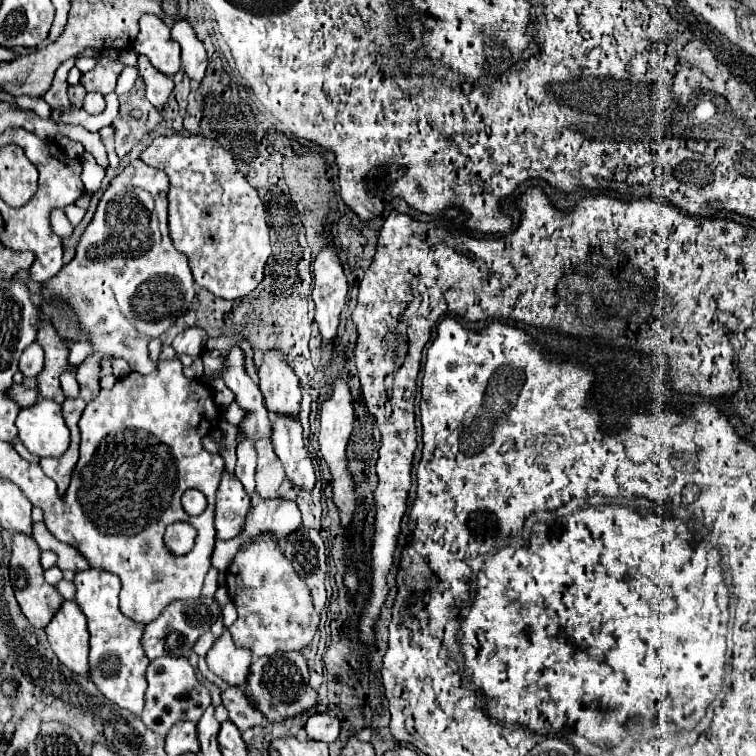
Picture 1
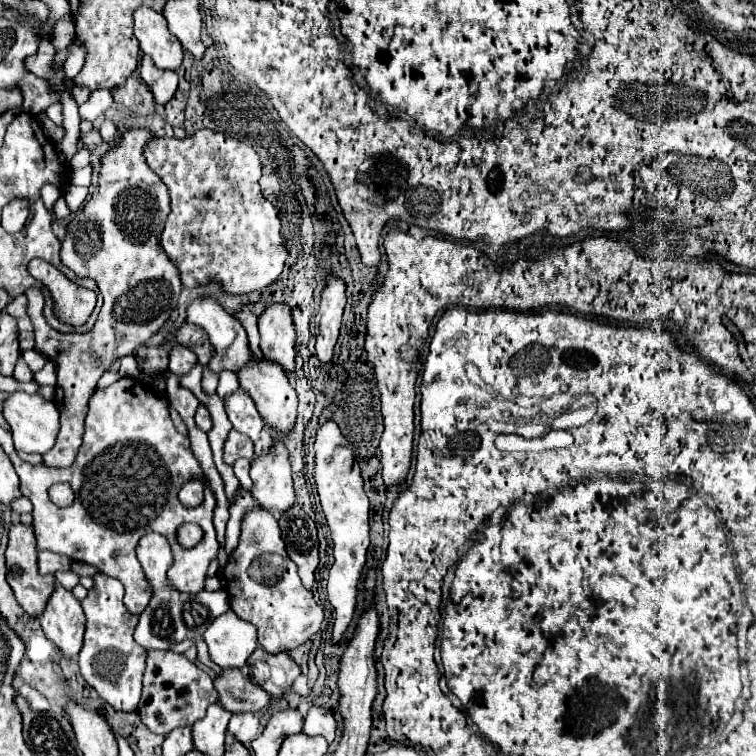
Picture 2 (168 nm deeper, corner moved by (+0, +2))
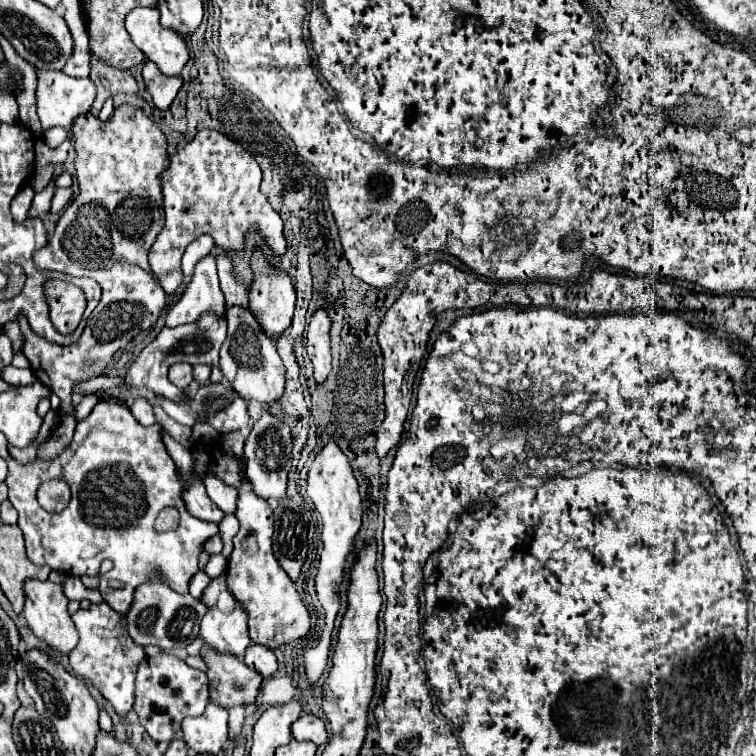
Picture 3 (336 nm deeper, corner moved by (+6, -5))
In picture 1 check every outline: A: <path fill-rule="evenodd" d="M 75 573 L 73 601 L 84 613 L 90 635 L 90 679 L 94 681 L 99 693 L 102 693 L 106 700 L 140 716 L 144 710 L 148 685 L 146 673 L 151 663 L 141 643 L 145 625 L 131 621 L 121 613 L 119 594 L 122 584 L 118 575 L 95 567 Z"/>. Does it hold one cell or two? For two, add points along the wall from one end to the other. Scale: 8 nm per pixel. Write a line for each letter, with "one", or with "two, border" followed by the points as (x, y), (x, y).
A: one

